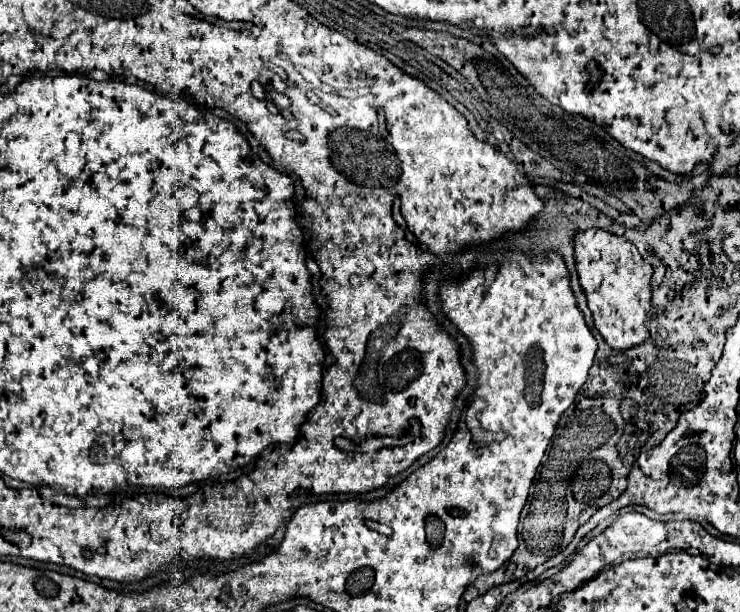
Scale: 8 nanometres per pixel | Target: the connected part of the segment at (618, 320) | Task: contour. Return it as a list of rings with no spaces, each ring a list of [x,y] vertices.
[[[589,228],[573,238],[575,266],[579,284],[587,296],[589,310],[597,332],[613,350],[629,350],[649,340],[647,320],[653,314],[651,306],[651,276],[653,268],[643,262],[637,248],[611,232]]]

